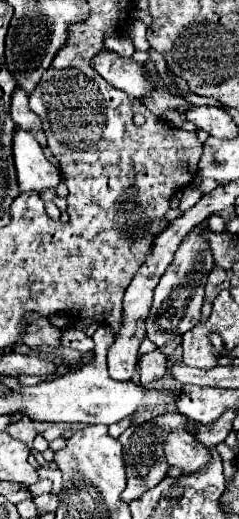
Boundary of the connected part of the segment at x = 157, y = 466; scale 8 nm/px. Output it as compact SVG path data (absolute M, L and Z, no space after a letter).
M169 412L167 414L155 414L153 418L147 416L143 420L135 420L135 424L131 424L119 436L119 442L123 444L125 466L127 466L127 488L121 494L123 502L131 502L131 500L139 498L143 492L147 492L149 488L153 488L155 484L159 484L165 478L165 474L167 474L167 460L165 460L161 438L167 432L171 432L173 428L189 430L189 420L185 416L179 416L179 412L173 412L173 414L169 414Z

